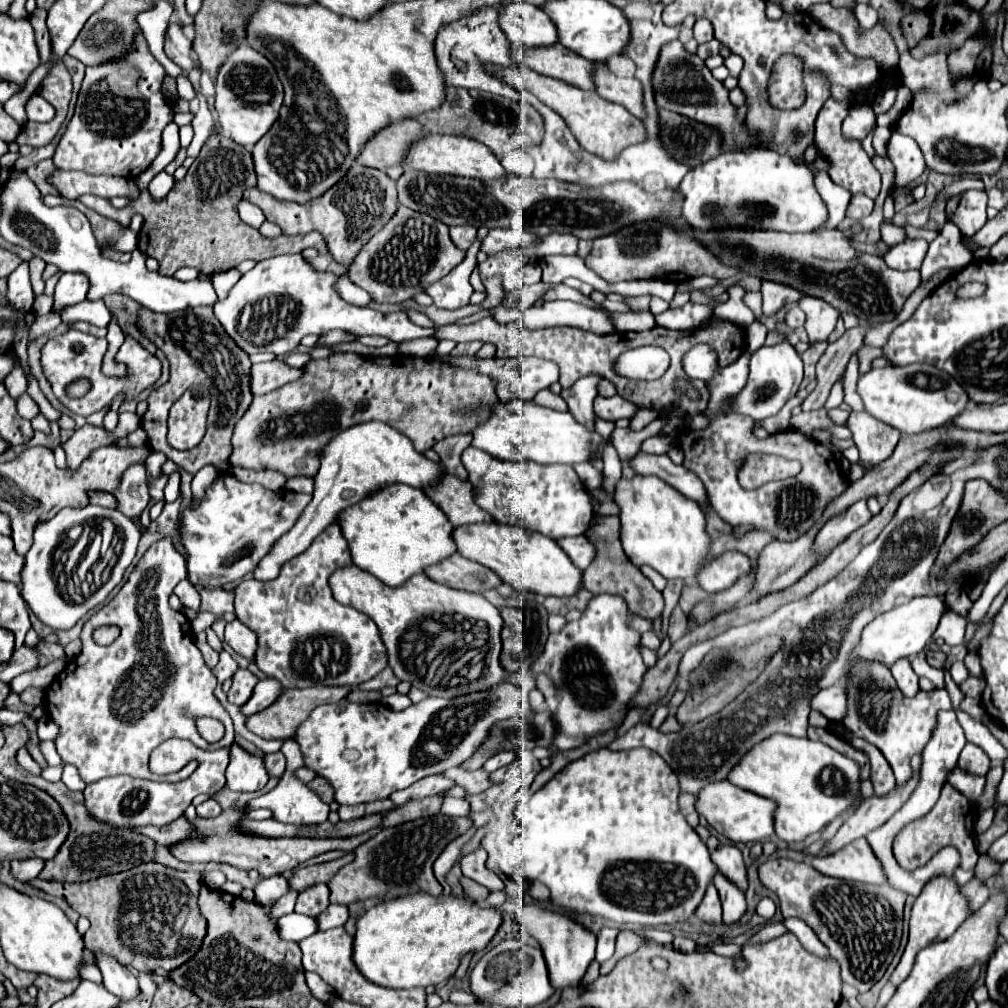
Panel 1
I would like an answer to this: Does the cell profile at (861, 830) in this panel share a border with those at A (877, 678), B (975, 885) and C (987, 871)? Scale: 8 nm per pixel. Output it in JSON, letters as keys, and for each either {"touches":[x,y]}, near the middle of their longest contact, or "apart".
{"A":{"touches":[911,771]},"B":"apart","C":"apart"}

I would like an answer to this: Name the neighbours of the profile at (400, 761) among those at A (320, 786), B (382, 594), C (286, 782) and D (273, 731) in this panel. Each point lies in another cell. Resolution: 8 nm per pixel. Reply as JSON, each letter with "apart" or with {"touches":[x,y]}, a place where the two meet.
{"A":{"touches":[329,783]},"B":{"touches":[462,694]},"C":{"touches":[300,749]},"D":{"touches":[313,710]}}

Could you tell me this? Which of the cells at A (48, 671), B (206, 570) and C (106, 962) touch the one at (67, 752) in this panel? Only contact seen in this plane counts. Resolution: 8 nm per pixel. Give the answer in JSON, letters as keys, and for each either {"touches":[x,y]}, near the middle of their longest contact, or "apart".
{"A":{"touches":[57,674]},"B":{"touches":[185,565]},"C":"apart"}

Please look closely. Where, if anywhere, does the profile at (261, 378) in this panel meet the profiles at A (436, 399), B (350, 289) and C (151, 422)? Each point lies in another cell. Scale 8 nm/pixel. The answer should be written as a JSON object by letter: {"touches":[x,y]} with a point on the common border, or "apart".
{"A":{"touches":[282,385]},"B":"apart","C":{"touches":[249,380]}}

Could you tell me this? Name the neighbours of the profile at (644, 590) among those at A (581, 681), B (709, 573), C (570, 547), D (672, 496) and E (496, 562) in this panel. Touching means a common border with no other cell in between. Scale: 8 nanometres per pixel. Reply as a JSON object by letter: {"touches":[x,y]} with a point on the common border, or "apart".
{"A":{"touches":[615,594]},"B":"apart","C":{"touches":[594,550]},"D":{"touches":[622,547]},"E":{"touches":[582,579]}}

